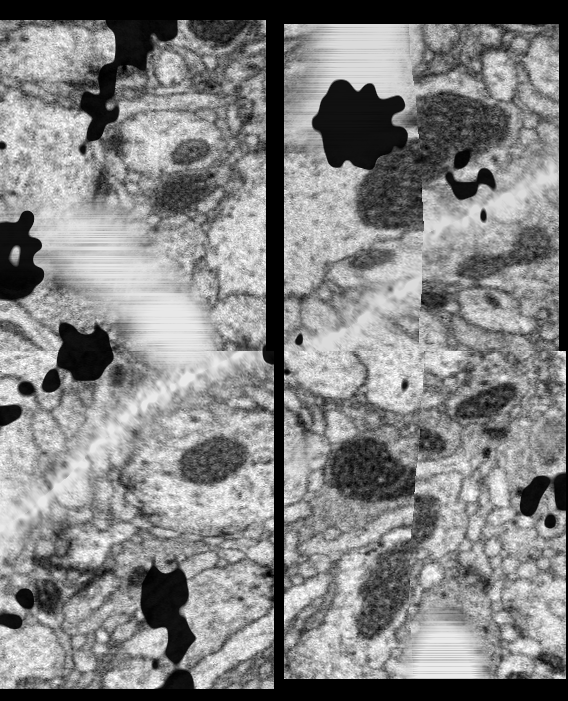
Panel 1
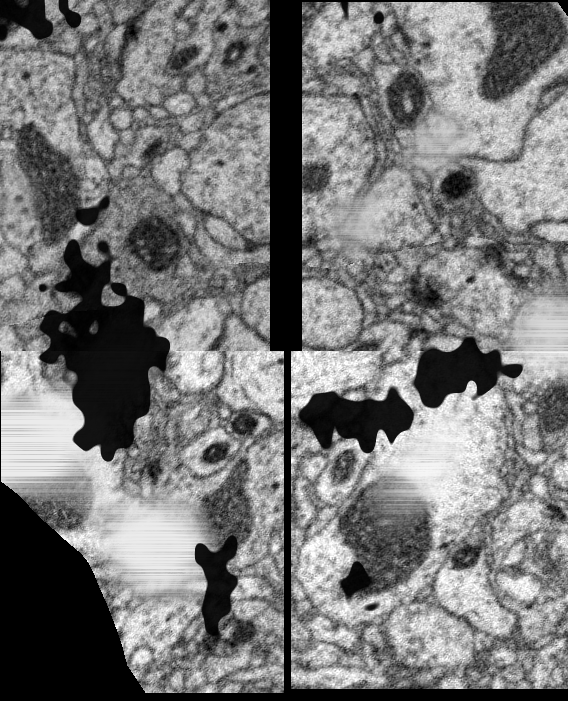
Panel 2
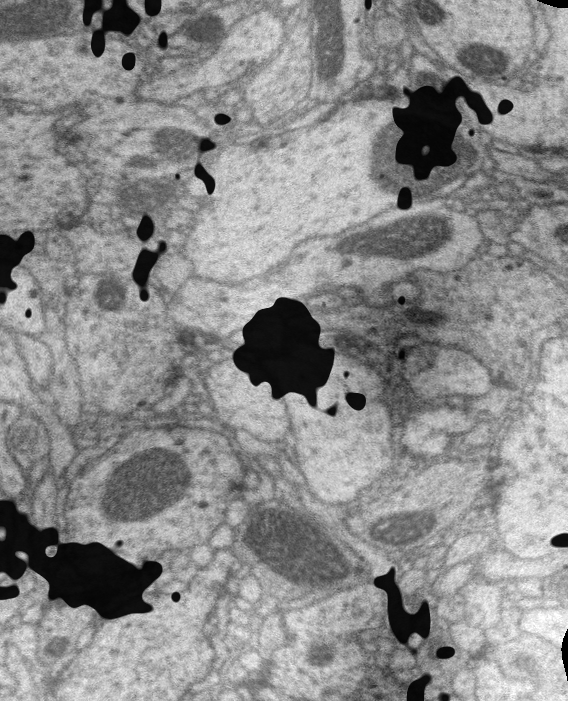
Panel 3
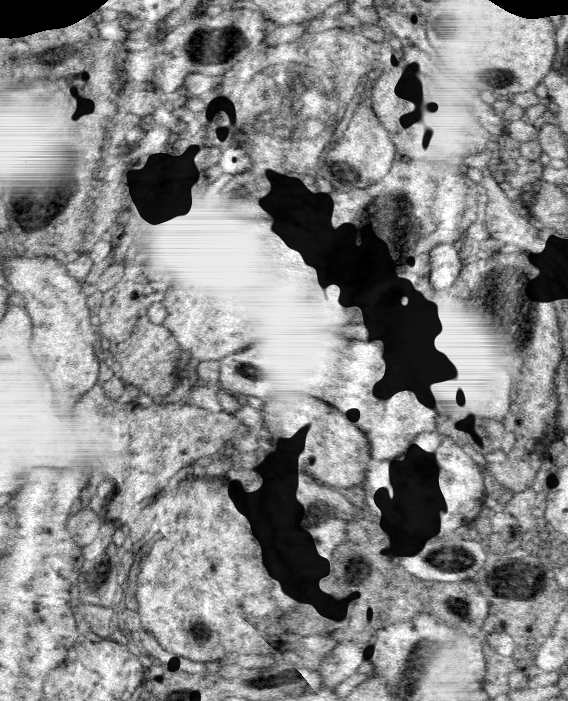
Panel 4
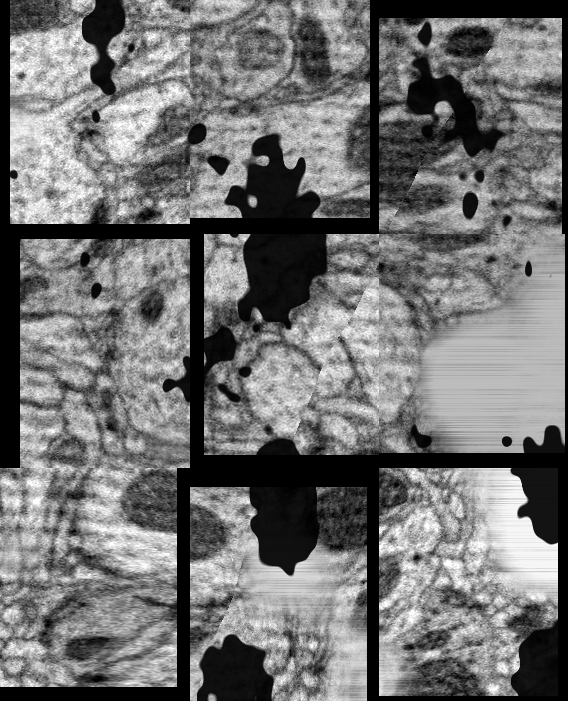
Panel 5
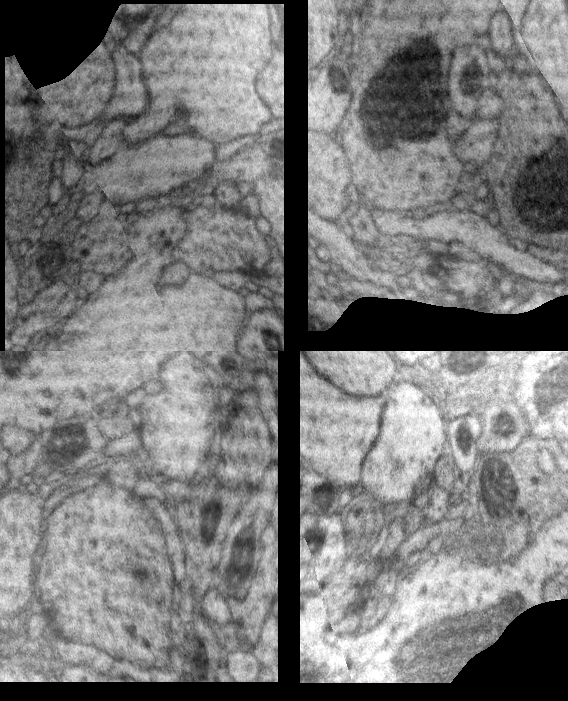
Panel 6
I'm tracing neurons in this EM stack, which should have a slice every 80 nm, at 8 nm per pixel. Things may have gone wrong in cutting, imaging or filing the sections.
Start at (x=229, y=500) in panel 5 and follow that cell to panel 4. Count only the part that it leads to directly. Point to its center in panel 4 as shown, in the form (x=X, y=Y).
(x=191, y=557)

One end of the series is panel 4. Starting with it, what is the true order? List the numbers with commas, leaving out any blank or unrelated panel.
4, 6, 2, 1, 5, 3

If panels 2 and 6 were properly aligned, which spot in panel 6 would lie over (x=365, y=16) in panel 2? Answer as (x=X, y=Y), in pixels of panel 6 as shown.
(x=162, y=398)

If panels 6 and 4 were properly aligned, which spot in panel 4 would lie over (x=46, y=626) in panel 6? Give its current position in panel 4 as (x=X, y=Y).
(x=224, y=464)

